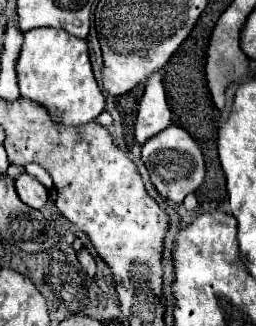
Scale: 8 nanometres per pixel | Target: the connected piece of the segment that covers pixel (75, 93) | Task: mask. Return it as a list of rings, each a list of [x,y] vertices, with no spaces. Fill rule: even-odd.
[[[36,27],[24,33],[24,43],[16,59],[20,95],[42,103],[52,119],[64,125],[84,125],[104,111],[104,95],[94,79],[88,59],[86,39],[74,37],[64,29]]]

